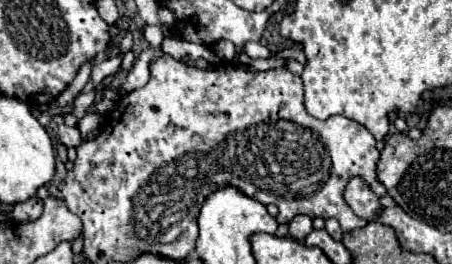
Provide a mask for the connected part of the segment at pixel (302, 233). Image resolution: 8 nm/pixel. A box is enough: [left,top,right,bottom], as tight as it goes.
[290,215,312,241]

